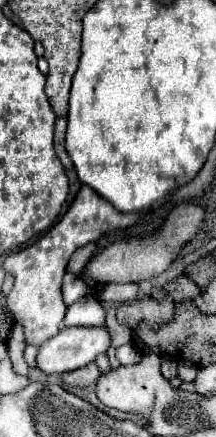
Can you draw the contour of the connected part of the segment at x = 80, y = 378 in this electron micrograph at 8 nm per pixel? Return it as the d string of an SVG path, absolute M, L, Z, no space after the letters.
M89 363L81 369L75 369L75 371L69 371L69 373L63 373L61 379L67 383L67 385L77 385L77 387L87 387L87 385L93 385L97 379L101 377L99 369L95 363Z

